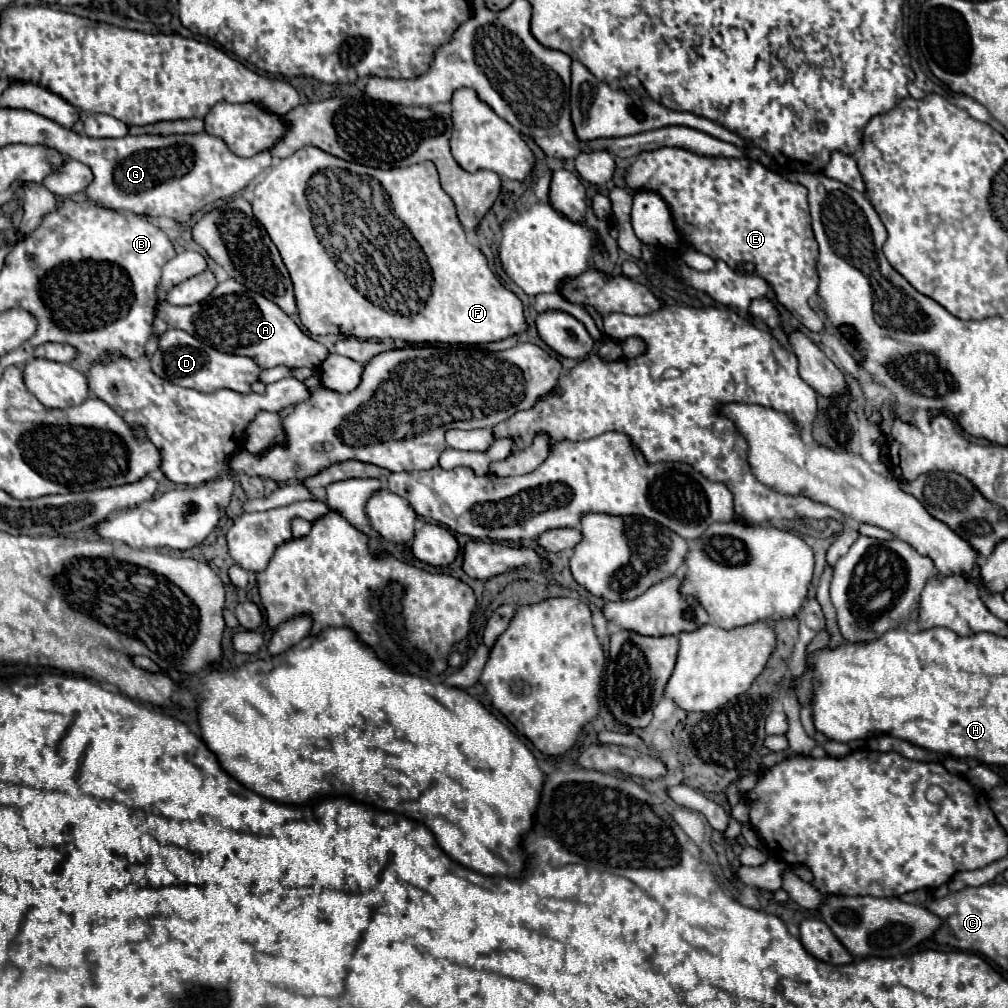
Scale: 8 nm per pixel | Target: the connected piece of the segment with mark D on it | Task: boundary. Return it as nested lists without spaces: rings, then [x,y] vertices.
[[[166,330],[160,336],[160,346],[152,356],[152,372],[160,378],[166,378],[172,384],[194,388],[200,392],[214,392],[218,388],[230,388],[236,392],[250,392],[250,384],[258,380],[260,368],[254,360],[246,356],[234,356],[218,352],[216,348],[200,344],[194,336],[184,330]]]

